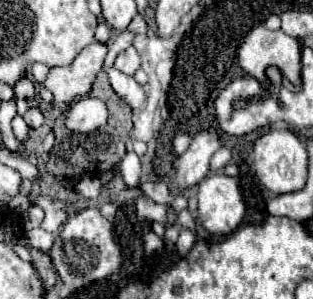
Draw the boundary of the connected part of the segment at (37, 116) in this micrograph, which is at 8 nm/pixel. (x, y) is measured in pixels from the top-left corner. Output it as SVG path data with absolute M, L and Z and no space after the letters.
M28 109L26 111L26 115L24 115L24 121L32 127L32 129L36 129L36 127L40 127L44 123L44 115L40 109Z

